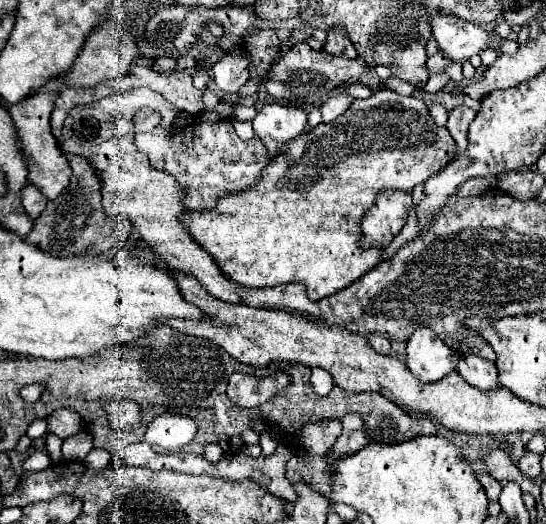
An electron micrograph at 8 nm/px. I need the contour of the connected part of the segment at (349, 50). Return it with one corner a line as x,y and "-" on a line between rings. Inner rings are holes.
328,29
328,39
324,43
324,51
330,55
344,55
348,59
358,57
356,49
352,47
352,41
340,29

